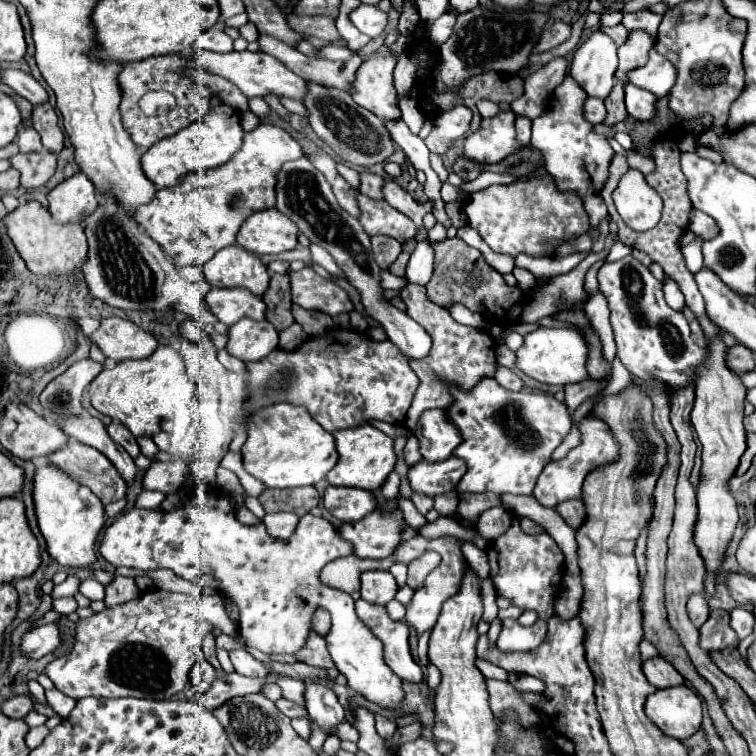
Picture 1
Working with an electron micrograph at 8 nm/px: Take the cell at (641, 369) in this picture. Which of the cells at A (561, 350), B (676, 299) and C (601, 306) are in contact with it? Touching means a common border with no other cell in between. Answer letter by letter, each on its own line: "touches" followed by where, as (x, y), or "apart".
A: apart
B: touches (666, 301)
C: touches (610, 321)

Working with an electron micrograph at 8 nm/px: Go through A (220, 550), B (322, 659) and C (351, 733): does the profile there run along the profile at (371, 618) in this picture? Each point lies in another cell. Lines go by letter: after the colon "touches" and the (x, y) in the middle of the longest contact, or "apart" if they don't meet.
A: touches (379, 641)
B: apart
C: apart

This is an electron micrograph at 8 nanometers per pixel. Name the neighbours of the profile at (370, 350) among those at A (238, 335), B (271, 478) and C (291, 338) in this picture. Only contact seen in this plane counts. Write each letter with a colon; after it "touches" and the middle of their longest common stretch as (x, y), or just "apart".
A: touches (262, 357)
B: touches (298, 406)
C: touches (292, 349)

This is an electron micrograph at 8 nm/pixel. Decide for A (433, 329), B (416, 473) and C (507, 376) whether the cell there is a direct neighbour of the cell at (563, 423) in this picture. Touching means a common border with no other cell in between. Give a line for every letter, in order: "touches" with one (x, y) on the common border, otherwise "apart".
A: touches (463, 388)
B: touches (465, 470)
C: touches (505, 386)

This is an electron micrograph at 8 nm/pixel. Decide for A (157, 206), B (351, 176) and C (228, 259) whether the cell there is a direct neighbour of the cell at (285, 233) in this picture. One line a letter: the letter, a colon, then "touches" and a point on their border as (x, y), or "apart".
A: touches (248, 217)
B: apart
C: touches (246, 250)

